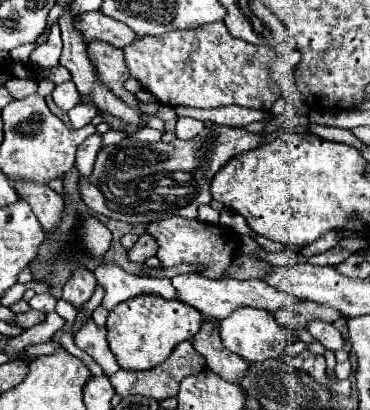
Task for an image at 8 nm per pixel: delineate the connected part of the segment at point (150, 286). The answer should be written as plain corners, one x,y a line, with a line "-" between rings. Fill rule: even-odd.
112,261
100,263
94,269
94,277
96,283
104,289
104,299
102,299
104,309
112,309
122,301
144,293
154,293
164,299
176,299
178,295
178,291
168,279
160,281
154,277
136,277
126,273
122,267
118,267

